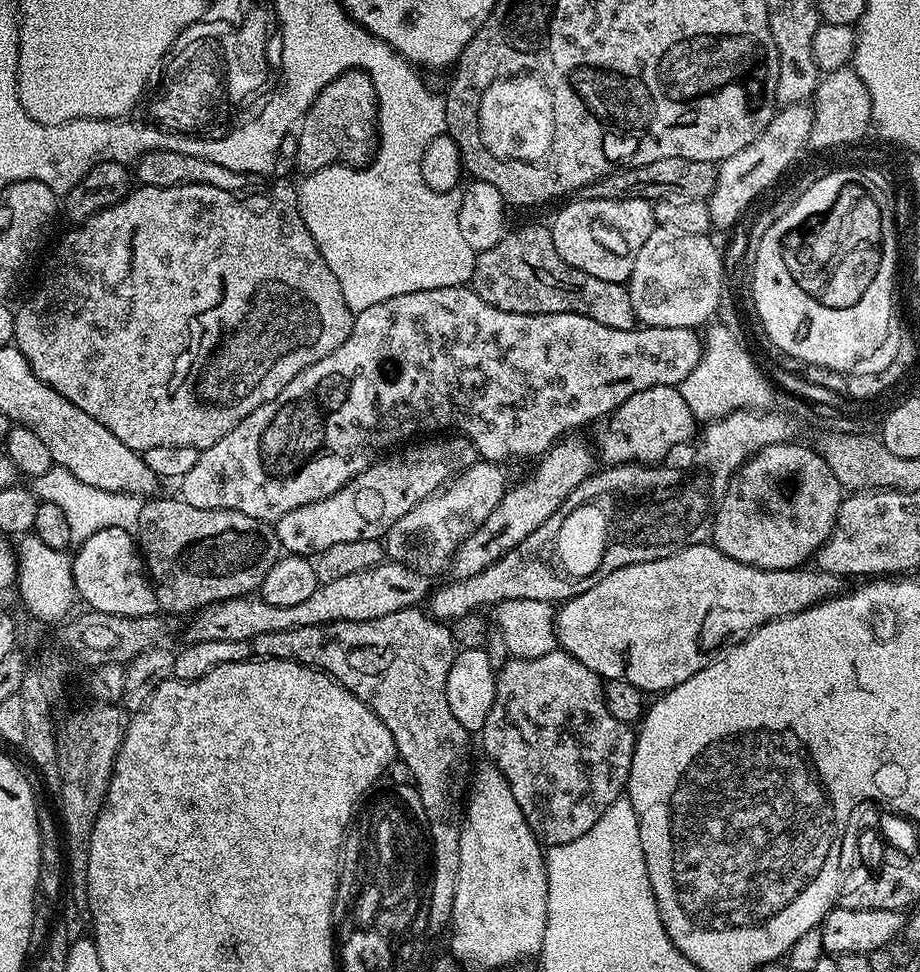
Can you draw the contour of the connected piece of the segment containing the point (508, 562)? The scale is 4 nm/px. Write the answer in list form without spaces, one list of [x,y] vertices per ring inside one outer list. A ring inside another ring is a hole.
[[[516,554],[507,555],[495,560],[490,566],[486,566],[486,570],[478,574],[455,579],[451,581],[452,584],[437,591],[435,589],[428,600],[429,613],[441,622],[451,622],[465,617],[470,612],[479,611],[482,606],[495,606],[508,599],[560,602],[560,592],[556,592],[556,588],[560,588],[560,583],[553,580],[551,571],[544,570],[541,576],[536,572],[528,572],[532,568],[531,562],[533,563],[531,559],[528,560],[520,564]]]

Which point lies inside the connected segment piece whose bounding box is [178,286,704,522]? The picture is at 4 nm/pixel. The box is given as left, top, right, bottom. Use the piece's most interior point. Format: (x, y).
(524, 379)

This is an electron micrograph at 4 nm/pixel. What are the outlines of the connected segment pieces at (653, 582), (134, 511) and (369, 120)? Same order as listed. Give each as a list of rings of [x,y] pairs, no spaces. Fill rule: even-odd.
[[[705,542],[686,546],[666,558],[614,570],[590,590],[563,601],[555,613],[556,639],[563,651],[578,658],[582,666],[590,666],[605,681],[625,680],[641,693],[663,694],[698,674],[717,653],[739,644],[762,625],[841,595],[840,584],[841,577],[812,566],[786,570],[746,566],[734,562],[734,558],[726,558],[715,544]]]
[[[53,465],[46,474],[35,477],[30,487],[38,500],[53,502],[62,508],[73,545],[84,544],[91,535],[104,529],[122,529],[133,534],[137,530],[141,501],[135,495],[90,486],[60,465]]]
[[[349,68],[335,78],[334,82],[327,84],[320,98],[314,99],[313,104],[304,124],[299,125],[300,137],[296,136],[294,140],[295,162],[297,160],[309,173],[321,172],[331,164],[363,166],[369,163],[376,155],[380,119],[376,87],[368,73],[358,68]]]

